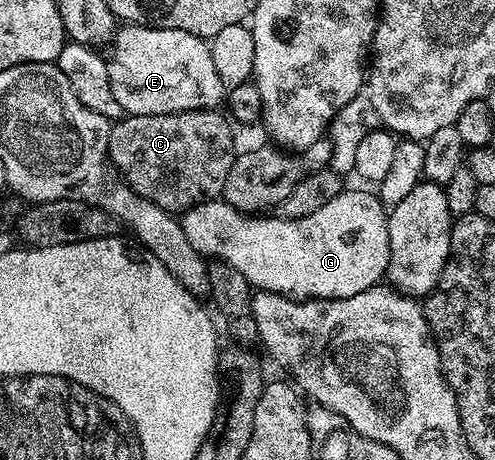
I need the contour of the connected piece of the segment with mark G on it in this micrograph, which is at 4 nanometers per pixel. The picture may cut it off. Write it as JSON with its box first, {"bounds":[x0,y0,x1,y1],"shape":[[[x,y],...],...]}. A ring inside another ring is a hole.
{"bounds":[182,188,390,300],"shape":[[[345,188],[341,190],[338,196],[334,196],[334,200],[330,200],[330,204],[322,204],[322,208],[318,208],[318,212],[310,212],[310,216],[302,216],[301,218],[282,218],[279,216],[249,216],[235,210],[229,202],[223,200],[213,200],[203,202],[197,206],[192,206],[189,210],[183,211],[182,225],[186,236],[190,240],[190,244],[194,244],[197,252],[207,256],[209,259],[219,259],[221,262],[227,262],[228,265],[238,268],[238,272],[242,272],[242,276],[246,276],[249,286],[257,291],[269,290],[272,294],[286,294],[290,298],[297,300],[311,300],[314,298],[345,298],[346,296],[358,296],[358,292],[366,292],[372,286],[377,285],[387,275],[388,265],[390,264],[390,236],[388,235],[388,214],[383,202],[375,193],[372,194],[368,190],[351,190]]]}

